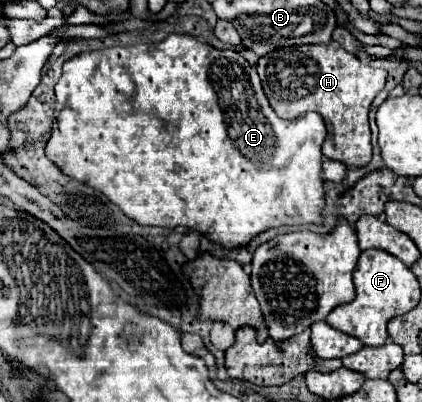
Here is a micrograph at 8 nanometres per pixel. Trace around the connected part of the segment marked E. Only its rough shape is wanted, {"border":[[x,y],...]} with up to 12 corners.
{"border":[[191,34],[63,64],[47,156],[227,248],[321,222],[317,112]]}

